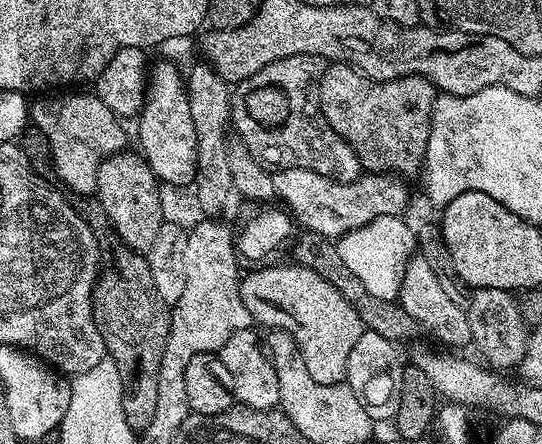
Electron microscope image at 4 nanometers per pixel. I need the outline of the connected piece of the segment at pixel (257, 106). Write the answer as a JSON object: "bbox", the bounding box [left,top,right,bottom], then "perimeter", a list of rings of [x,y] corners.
{"bbox":[231,56,361,184],"perimeter":[[[294,56],[281,58],[281,62],[273,62],[265,66],[265,70],[257,70],[257,74],[252,76],[243,76],[231,93],[231,123],[234,135],[243,141],[243,145],[260,164],[275,170],[308,168],[344,184],[353,182],[361,175],[361,165],[353,146],[349,146],[349,142],[345,142],[345,138],[341,138],[337,130],[328,126],[323,111],[319,109],[317,85],[323,76],[324,67],[325,61],[320,56]]]}

